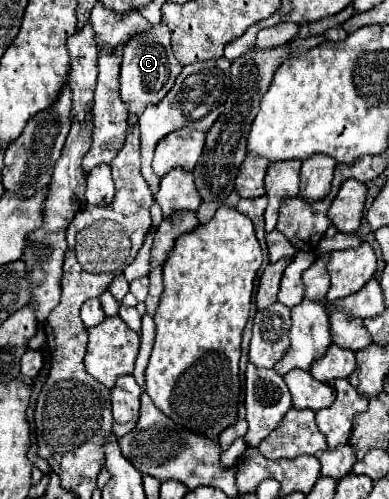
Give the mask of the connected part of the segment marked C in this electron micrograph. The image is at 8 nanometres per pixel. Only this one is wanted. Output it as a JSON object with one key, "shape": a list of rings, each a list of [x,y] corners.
{"shape":[[[165,23],[153,25],[151,29],[131,37],[125,45],[125,55],[121,63],[121,79],[119,79],[121,99],[129,105],[131,113],[141,115],[141,111],[149,103],[157,103],[169,93],[181,69],[183,65],[175,59],[171,45],[169,45],[169,27]]]}

